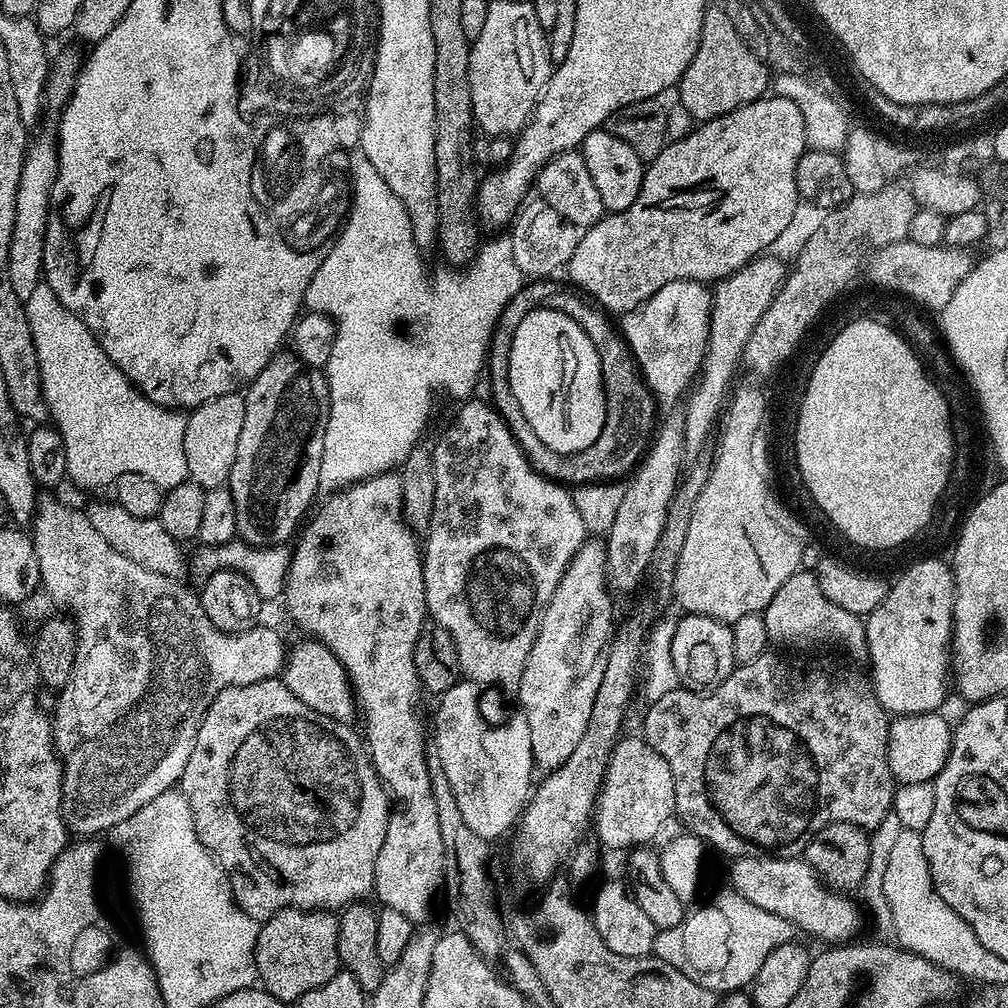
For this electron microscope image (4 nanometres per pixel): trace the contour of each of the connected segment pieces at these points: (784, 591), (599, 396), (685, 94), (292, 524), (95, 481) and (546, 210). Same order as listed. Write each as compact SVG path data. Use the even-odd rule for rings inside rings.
M798 571L782 586L778 586L778 594L770 598L762 613L766 622L768 639L776 644L833 644L836 648L845 648L852 656L863 657L868 650L864 620L850 614L850 610L842 610L842 606L834 606L826 594L822 594L822 586L818 586L815 571Z
M547 306L533 309L514 333L506 371L510 376L510 390L514 390L514 398L518 398L518 406L522 406L526 422L530 422L534 434L538 434L538 438L542 438L550 450L565 456L586 450L586 446L594 446L606 422L604 375L598 362L598 350L594 350L594 342L586 338L586 330L582 330L574 318Z
M705 7L702 34L698 50L686 66L678 85L679 107L692 115L693 121L713 120L722 114L732 112L738 106L761 99L770 88L770 69L761 57L734 30L727 11L723 7Z
M281 350L247 385L243 398L245 418L238 439L237 456L226 483L234 498L236 531L239 539L254 548L284 546L297 533L306 513L313 507L312 499L316 492L321 491L320 471L330 406L328 378L321 369L305 366L291 351Z
M46 282L38 284L34 294L24 302L26 318L30 318L30 334L34 334L34 350L38 352L38 370L44 401L50 413L51 423L62 434L66 450L66 476L80 488L104 488L115 485L122 474L157 474L168 468L172 460L181 459L183 435L186 434L186 416L183 411L164 408L150 402L139 388L134 387L106 358L106 350L98 346L92 331L50 290Z
M532 198L521 207L510 224L514 262L520 273L526 278L552 278L555 272L567 269L570 254L578 246L582 232L576 228L554 206L545 200Z

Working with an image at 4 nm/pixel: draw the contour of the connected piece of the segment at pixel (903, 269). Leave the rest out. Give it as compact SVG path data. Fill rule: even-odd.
M899 240L885 248L879 248L867 257L866 267L872 271L876 283L884 287L884 292L901 292L912 300L917 300L919 307L944 304L949 301L954 290L966 279L974 267L973 253L962 248L918 246L913 240Z

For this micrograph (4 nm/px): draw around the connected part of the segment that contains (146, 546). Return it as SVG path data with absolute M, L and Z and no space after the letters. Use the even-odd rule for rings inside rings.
M115 501L94 502L87 507L88 517L94 525L94 530L106 539L110 546L114 546L119 553L125 554L132 561L136 561L147 569L154 570L164 577L181 579L186 572L186 556L182 554L181 543L163 529L159 519L136 518L122 509Z

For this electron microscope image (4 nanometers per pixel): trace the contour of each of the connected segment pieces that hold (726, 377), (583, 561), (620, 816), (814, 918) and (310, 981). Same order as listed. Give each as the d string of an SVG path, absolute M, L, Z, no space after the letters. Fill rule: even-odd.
M761 254L715 285L712 292L708 349L704 352L704 361L700 364L698 379L689 393L691 396L688 405L685 406L684 412L682 411L684 451L689 457L698 455L703 450L708 435L711 432L713 435L721 419L722 409L730 396L728 383L731 382L736 367L739 369L744 359L746 342L754 326L758 326L758 318L762 318L762 314L766 312L766 306L770 306L774 294L778 294L778 290L784 285L785 275L784 262L769 254Z
M600 538L585 539L584 545L568 563L568 568L562 574L542 614L540 628L535 633L536 641L520 679L518 708L523 712L526 723L530 725L532 759L537 769L551 770L562 766L562 762L566 762L566 758L574 754L574 746L578 746L582 734L586 734L586 726L590 722L590 709L594 707L598 686L602 686L608 648L612 645L612 599L614 596L608 587L608 549L605 541Z
M639 735L627 736L616 741L594 809L594 832L596 828L604 848L631 850L647 845L676 811L674 778L666 758Z
M737 856L731 864L731 891L762 910L770 910L770 914L778 914L778 918L786 918L786 922L814 939L825 940L825 945L839 946L855 941L860 927L866 924L861 905L848 897L851 895L830 890L803 858L778 860L775 856Z
M282 908L260 924L256 943L256 974L264 991L285 1002L302 999L310 990L326 986L341 971L338 954L339 919L331 911Z

